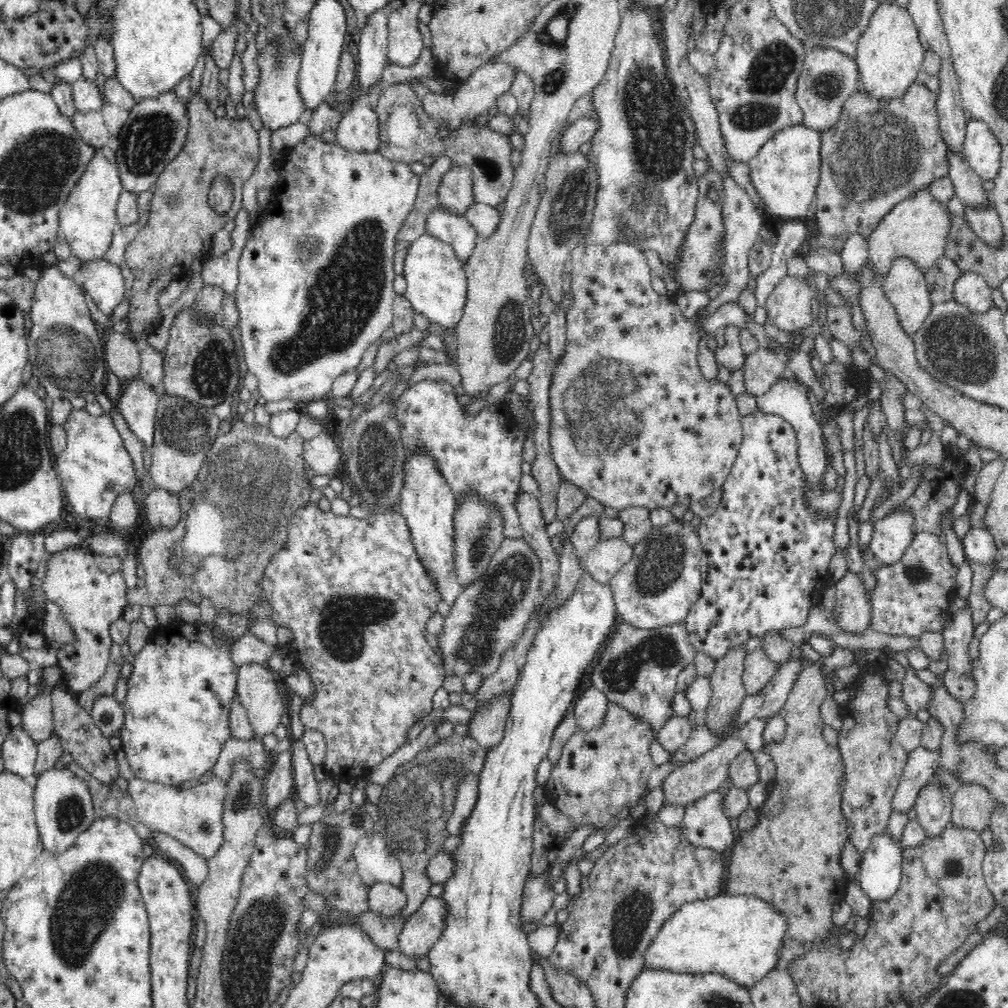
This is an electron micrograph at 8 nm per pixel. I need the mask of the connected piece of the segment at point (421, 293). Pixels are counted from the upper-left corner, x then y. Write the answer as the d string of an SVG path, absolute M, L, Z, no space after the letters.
M427 232L422 233L409 245L403 275L406 278L406 292L403 295L411 302L413 309L426 316L430 323L455 329L466 304L467 278L454 249Z

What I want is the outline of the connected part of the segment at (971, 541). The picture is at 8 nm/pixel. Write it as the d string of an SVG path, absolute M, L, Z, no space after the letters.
M971 528L961 543L964 553L972 561L983 565L994 562L1000 555L994 535L988 529Z

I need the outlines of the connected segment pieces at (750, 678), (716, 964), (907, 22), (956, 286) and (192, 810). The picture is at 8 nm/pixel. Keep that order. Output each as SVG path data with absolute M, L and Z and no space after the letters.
M762 646L757 647L746 655L742 681L746 694L758 694L778 672L779 664L775 663L764 652Z
M723 894L706 900L694 900L692 903L684 904L676 913L673 914L673 916L670 916L668 920L665 921L664 925L661 926L661 930L656 933L656 936L654 936L653 942L649 945L649 948L642 953L642 964L645 964L645 967L641 970L665 970L684 974L720 973L721 975L728 977L730 980L734 980L738 984L749 988L753 984L756 984L762 976L766 976L770 970L778 968L778 952L781 948L782 940L785 938L784 934L786 929L788 929L788 924L786 924L785 917L782 916L780 912L774 911L772 904L765 903L765 900L758 899L750 895Z
M895 1L880 4L869 20L866 30L859 36L857 52L854 60L859 69L860 89L868 97L877 100L896 100L904 96L911 84L916 80L919 72L923 69L924 49L918 39L919 30L912 20L910 12L902 8Z
M973 272L960 273L953 284L953 300L973 313L983 313L995 306L987 280Z
M135 776L128 781L127 794L130 816L144 823L151 832L167 834L205 859L212 858L218 852L224 840L224 821L222 821L226 798L224 779L213 777L195 787L178 789L177 786L152 783Z

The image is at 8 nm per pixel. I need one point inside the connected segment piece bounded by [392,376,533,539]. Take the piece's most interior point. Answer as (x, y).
(479, 454)

